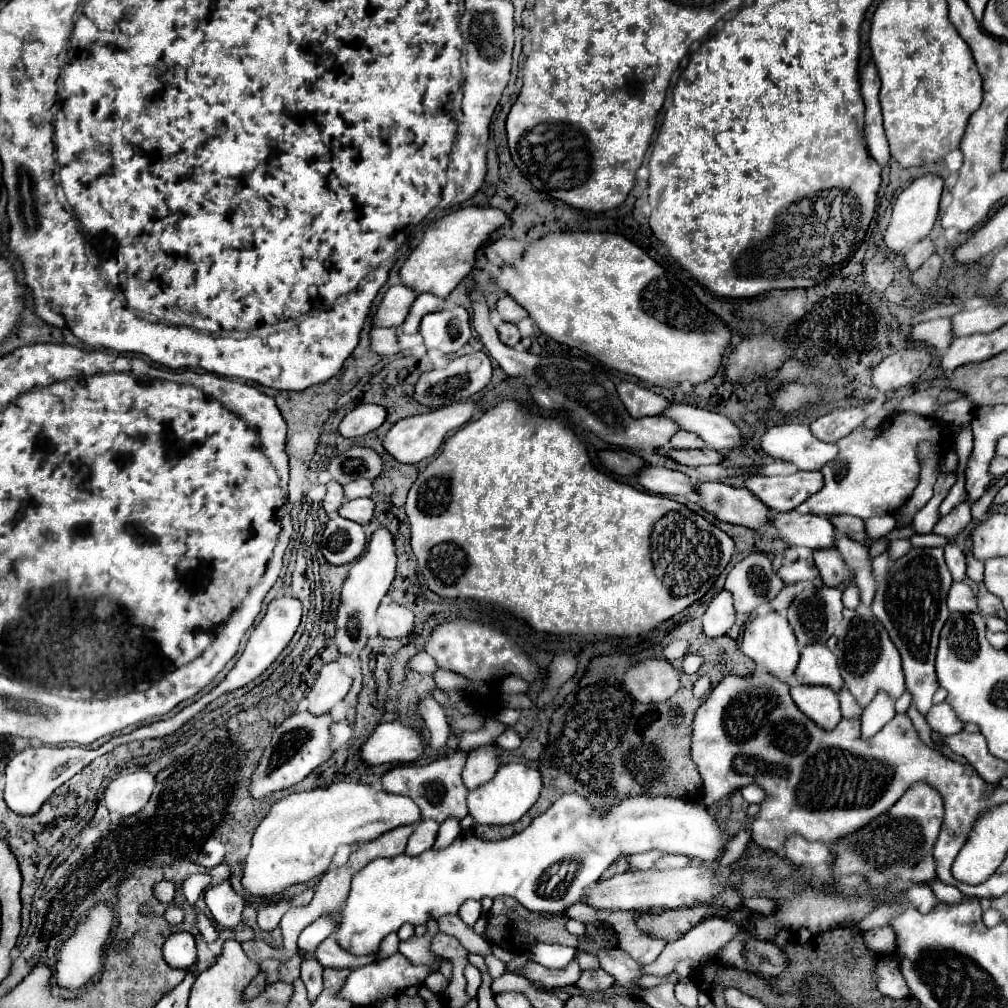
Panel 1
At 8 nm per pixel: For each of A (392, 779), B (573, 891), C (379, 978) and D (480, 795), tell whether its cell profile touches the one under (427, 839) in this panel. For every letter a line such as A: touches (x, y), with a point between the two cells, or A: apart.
A: touches (431, 819)
B: touches (418, 854)
C: apart
D: apart

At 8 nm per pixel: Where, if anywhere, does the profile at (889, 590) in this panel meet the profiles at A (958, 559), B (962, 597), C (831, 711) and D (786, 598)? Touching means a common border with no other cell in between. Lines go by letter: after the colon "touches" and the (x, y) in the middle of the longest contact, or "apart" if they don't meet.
A: touches (948, 570)
B: touches (946, 598)
C: apart
D: apart

